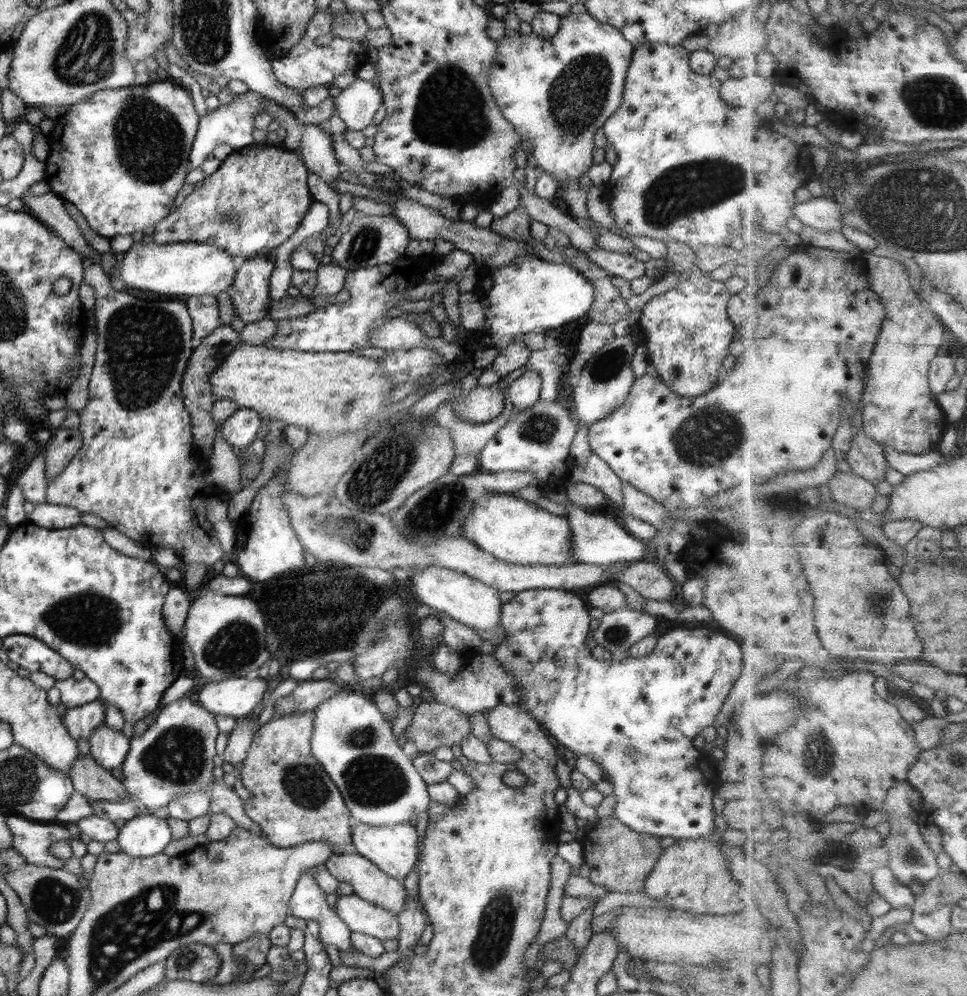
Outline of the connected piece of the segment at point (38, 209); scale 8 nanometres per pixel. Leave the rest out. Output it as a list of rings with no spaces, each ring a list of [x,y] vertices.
[[[26,190],[22,200],[24,202],[23,212],[30,214],[44,226],[47,226],[72,250],[85,258],[94,251],[84,239],[77,222],[66,212],[65,201],[62,198],[51,191],[47,195],[34,196]]]

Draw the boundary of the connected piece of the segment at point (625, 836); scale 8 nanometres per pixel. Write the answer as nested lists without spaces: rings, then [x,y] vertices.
[[[613,815],[600,818],[600,822],[586,832],[580,833],[584,862],[590,868],[588,878],[609,892],[637,893],[642,891],[646,877],[654,869],[662,852],[658,837],[642,834],[622,824]]]

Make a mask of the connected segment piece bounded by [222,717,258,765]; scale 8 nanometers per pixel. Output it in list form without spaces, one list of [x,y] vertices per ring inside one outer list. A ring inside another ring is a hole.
[[[247,717],[236,720],[236,726],[229,734],[230,739],[222,755],[224,760],[233,765],[243,762],[257,730],[257,720],[248,720]]]

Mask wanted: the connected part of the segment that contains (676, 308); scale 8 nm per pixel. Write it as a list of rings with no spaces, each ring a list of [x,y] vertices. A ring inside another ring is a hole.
[[[696,265],[692,266],[692,269],[688,270],[688,272],[681,271],[676,273],[680,274],[680,281],[678,281],[674,287],[666,290],[666,292],[662,294],[654,294],[654,296],[648,299],[648,302],[644,304],[644,307],[640,313],[635,316],[635,325],[642,330],[642,344],[646,346],[648,350],[648,364],[654,366],[654,368],[657,370],[657,373],[659,374],[659,378],[662,378],[662,380],[668,384],[669,388],[674,390],[674,392],[680,396],[702,396],[702,394],[706,394],[706,392],[708,392],[714,386],[716,377],[718,377],[720,372],[723,370],[722,361],[724,361],[726,356],[732,354],[735,351],[738,342],[743,337],[741,330],[730,321],[730,318],[727,314],[728,299],[731,297],[734,290],[731,290],[731,288],[728,287],[726,281],[715,281],[710,279],[710,272],[702,272],[702,270],[700,270],[700,268]]]

